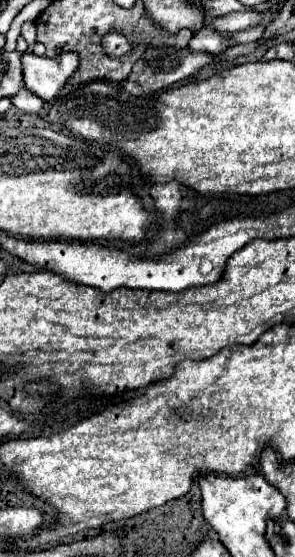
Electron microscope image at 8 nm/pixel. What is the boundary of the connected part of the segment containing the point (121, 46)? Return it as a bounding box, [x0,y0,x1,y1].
[102,32,132,56]

